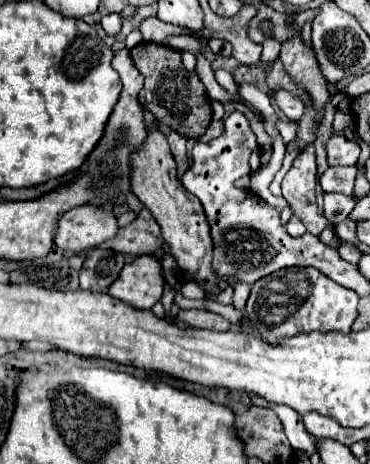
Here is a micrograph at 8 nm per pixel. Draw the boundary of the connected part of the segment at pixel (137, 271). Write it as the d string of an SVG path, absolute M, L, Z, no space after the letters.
M140 255L124 265L108 293L134 309L150 309L160 301L164 289L162 267L152 255Z

